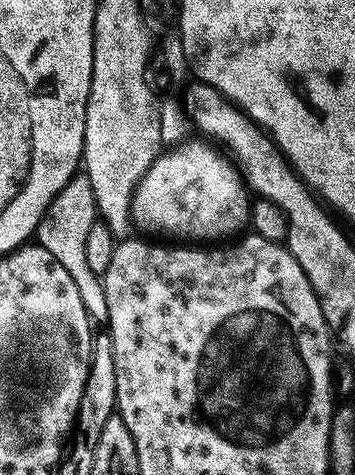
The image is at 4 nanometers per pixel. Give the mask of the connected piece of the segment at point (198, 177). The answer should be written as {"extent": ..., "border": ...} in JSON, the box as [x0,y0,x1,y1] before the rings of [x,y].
{"extent":[132,141,250,240],"border":[[[187,141],[171,149],[170,154],[161,153],[152,161],[152,166],[145,172],[144,179],[136,187],[136,195],[132,198],[132,218],[137,231],[145,230],[140,232],[148,236],[173,234],[176,237],[173,239],[176,240],[224,240],[227,239],[224,238],[227,234],[232,234],[240,225],[245,225],[250,209],[250,194],[239,171],[226,158],[224,160],[220,156],[219,149],[213,148],[207,141],[199,141]]]}

